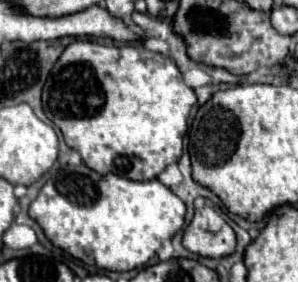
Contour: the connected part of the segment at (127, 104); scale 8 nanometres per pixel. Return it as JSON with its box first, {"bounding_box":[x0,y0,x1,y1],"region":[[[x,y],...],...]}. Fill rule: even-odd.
{"bounding_box":[42,38,210,180],"region":[[[150,38],[150,50],[76,40],[48,76],[42,92],[46,116],[62,130],[66,144],[80,152],[84,164],[100,174],[112,172],[130,180],[152,180],[168,164],[180,160],[188,114],[196,104],[192,88],[210,84],[210,76],[202,68],[180,74],[174,60],[162,56],[168,54],[162,40]]]}

